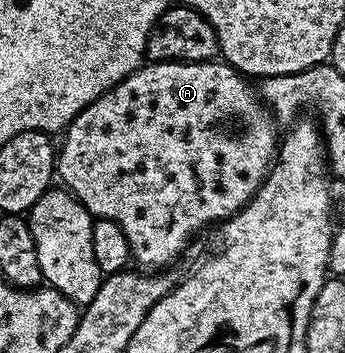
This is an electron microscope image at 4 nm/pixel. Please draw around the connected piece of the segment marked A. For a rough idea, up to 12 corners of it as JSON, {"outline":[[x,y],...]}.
{"outline":[[226,60],[151,62],[67,126],[57,178],[167,268],[281,141]]}

